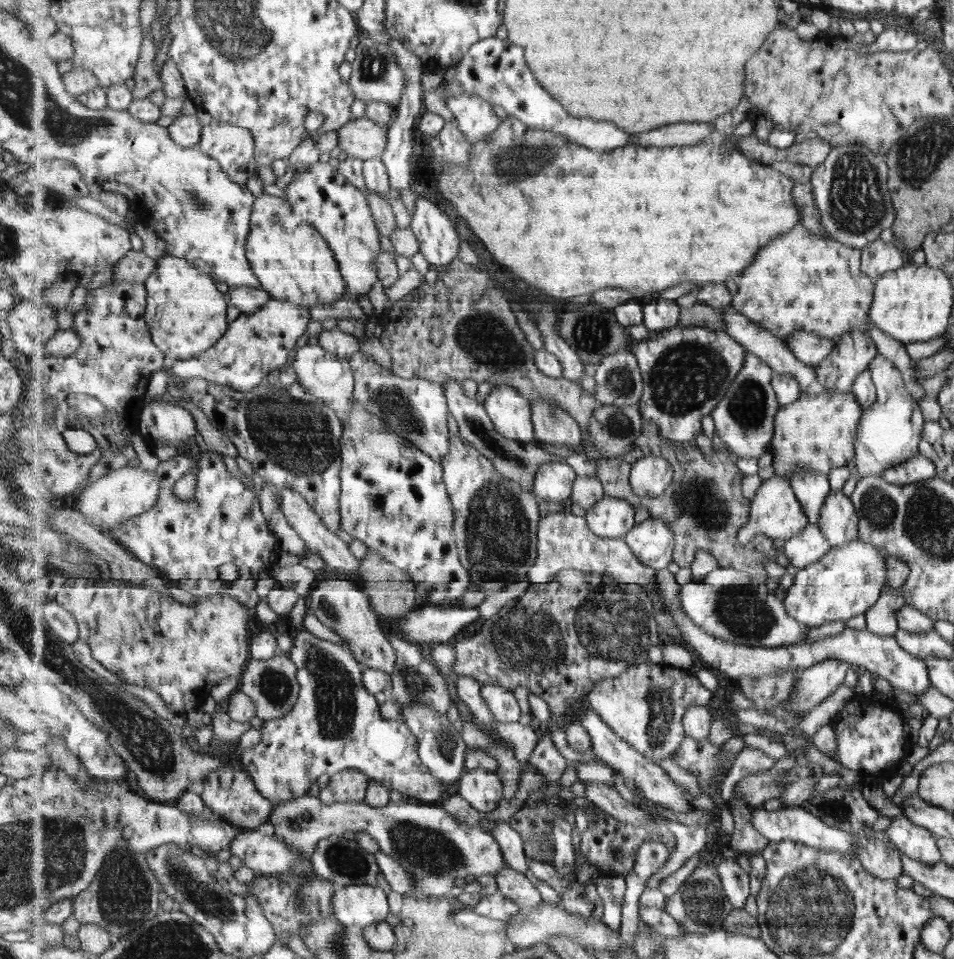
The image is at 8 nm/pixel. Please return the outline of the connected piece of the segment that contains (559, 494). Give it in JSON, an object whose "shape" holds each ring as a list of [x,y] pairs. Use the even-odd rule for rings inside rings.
{"shape":[[[553,459],[544,464],[536,474],[534,492],[543,503],[556,503],[571,498],[575,470],[562,460]]]}

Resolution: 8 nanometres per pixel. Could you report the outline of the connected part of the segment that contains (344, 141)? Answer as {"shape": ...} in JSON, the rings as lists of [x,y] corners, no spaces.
{"shape":[[[362,116],[344,124],[338,133],[336,151],[346,151],[348,157],[359,158],[363,162],[381,157],[387,148],[390,124],[377,124],[369,117]]]}

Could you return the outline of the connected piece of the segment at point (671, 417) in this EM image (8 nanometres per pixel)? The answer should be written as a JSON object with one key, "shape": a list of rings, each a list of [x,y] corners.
{"shape":[[[679,326],[655,331],[649,340],[635,340],[629,351],[639,358],[644,374],[641,415],[645,423],[657,423],[662,428],[662,437],[673,442],[687,442],[699,436],[703,418],[712,415],[724,400],[748,353],[727,330]]]}

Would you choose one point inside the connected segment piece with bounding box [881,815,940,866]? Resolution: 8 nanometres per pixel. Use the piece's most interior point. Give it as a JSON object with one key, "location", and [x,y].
{"location":[913,841]}

